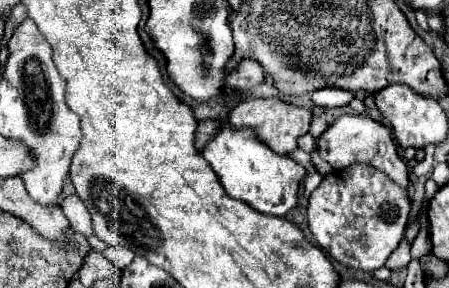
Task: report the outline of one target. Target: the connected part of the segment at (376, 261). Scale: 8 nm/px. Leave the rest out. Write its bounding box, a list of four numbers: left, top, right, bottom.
[309,165,411,271]

